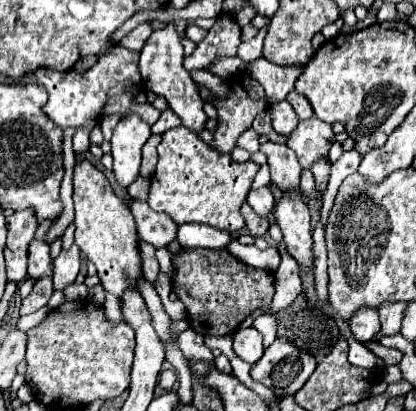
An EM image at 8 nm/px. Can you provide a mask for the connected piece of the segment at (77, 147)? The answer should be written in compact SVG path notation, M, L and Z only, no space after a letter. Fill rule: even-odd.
M77 129L77 133L75 133L75 137L73 137L73 151L77 153L77 155L81 155L81 153L85 153L85 151L89 151L89 131L87 129Z

